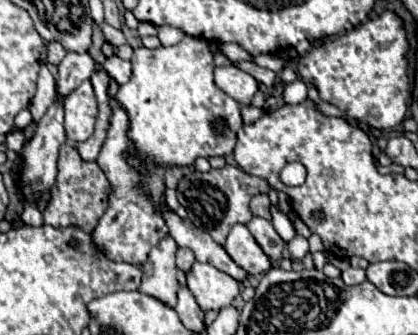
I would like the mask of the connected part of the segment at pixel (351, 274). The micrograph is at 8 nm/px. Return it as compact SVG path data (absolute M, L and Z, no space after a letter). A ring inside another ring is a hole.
M348 267L348 269L342 273L342 279L344 279L346 285L358 285L358 283L364 283L364 281L366 281L366 271L364 271L364 269Z

